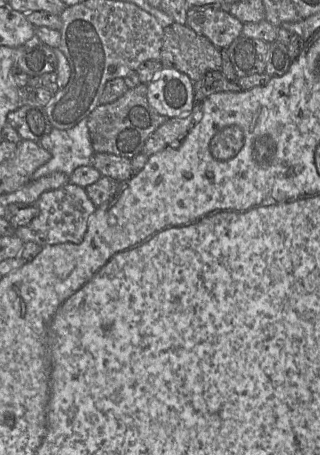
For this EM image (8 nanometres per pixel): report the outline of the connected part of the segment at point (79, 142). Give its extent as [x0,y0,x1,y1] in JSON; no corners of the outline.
[31,117,95,180]

